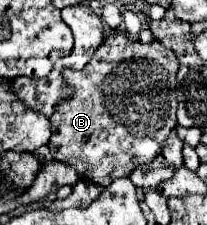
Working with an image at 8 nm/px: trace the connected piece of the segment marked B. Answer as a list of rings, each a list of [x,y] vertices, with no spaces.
[[[117,30],[105,37],[100,47],[108,45],[118,45],[124,51],[118,53],[118,57],[114,55],[114,59],[110,61],[108,49],[100,49],[96,55],[96,65],[88,61],[82,71],[64,69],[64,83],[70,85],[74,93],[56,105],[50,117],[52,137],[48,141],[48,147],[56,161],[72,165],[80,177],[102,187],[108,187],[118,177],[128,177],[134,167],[156,159],[156,155],[160,153],[170,131],[176,127],[176,73],[180,69],[174,51],[158,41],[142,45],[140,41],[134,41],[128,33]]]

